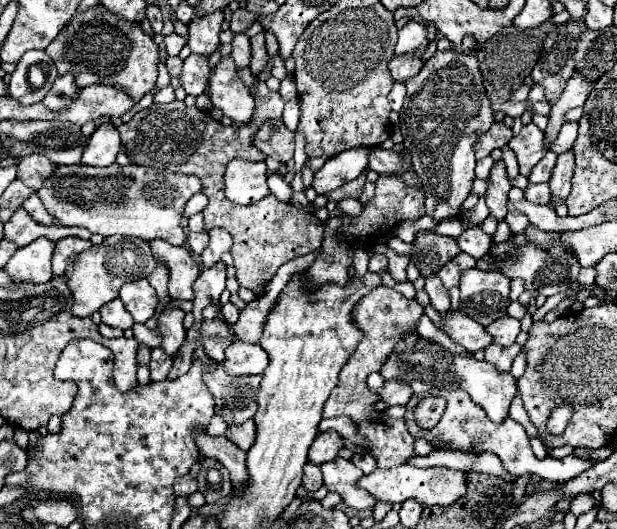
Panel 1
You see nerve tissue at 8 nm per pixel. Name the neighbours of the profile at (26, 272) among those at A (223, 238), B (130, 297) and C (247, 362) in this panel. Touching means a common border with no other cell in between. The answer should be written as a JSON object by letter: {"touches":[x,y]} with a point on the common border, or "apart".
{"A":"apart","B":"apart","C":"apart"}

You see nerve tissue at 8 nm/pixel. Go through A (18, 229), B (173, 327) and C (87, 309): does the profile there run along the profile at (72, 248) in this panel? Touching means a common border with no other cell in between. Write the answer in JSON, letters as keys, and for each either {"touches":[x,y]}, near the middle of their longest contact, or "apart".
{"A":{"touches":[72,236]},"B":"apart","C":{"touches":[76,257]}}

